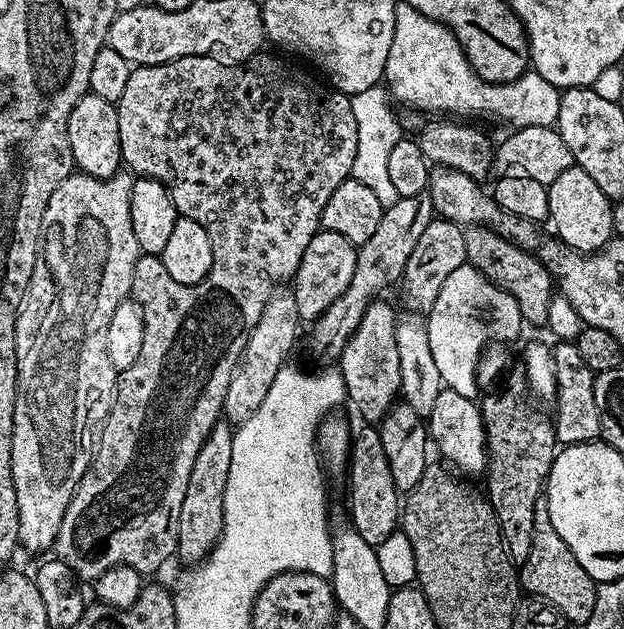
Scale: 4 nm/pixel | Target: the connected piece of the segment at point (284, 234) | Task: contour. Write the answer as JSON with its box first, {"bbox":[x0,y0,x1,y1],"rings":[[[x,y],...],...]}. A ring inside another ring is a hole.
{"bbox":[54,52,358,580],"rings":[[[261,52],[256,57],[239,64],[203,54],[164,62],[161,66],[136,66],[130,72],[126,92],[122,92],[119,105],[116,107],[120,129],[120,156],[123,165],[133,175],[153,178],[162,183],[168,191],[171,191],[177,215],[194,220],[202,224],[202,228],[206,228],[210,236],[212,263],[210,272],[198,285],[184,286],[179,285],[178,280],[171,279],[170,272],[162,264],[159,255],[142,254],[135,262],[131,297],[142,308],[142,352],[138,352],[138,360],[134,360],[134,364],[119,371],[116,394],[112,398],[112,407],[104,425],[100,428],[92,462],[86,468],[66,508],[66,516],[62,516],[62,528],[58,528],[54,547],[55,557],[68,565],[81,580],[87,580],[87,578],[94,580],[115,566],[129,566],[142,576],[149,576],[148,574],[154,573],[168,557],[176,554],[178,512],[182,512],[182,499],[186,496],[186,484],[190,484],[190,468],[194,468],[194,456],[198,456],[198,448],[202,448],[206,436],[210,436],[210,428],[214,428],[214,424],[221,421],[226,388],[230,388],[230,376],[234,372],[236,361],[242,356],[242,348],[246,348],[246,340],[258,324],[258,318],[262,316],[262,308],[266,308],[274,291],[279,287],[276,285],[283,278],[291,279],[295,275],[298,264],[302,260],[302,252],[306,252],[306,244],[310,244],[316,231],[321,229],[320,217],[331,194],[350,177],[352,172],[358,147],[358,124],[354,120],[351,97],[341,94],[339,90],[325,84],[319,77],[316,78],[311,78],[306,71],[299,70],[298,67],[291,66],[290,63],[283,62],[282,59],[275,58],[267,52]]]}

